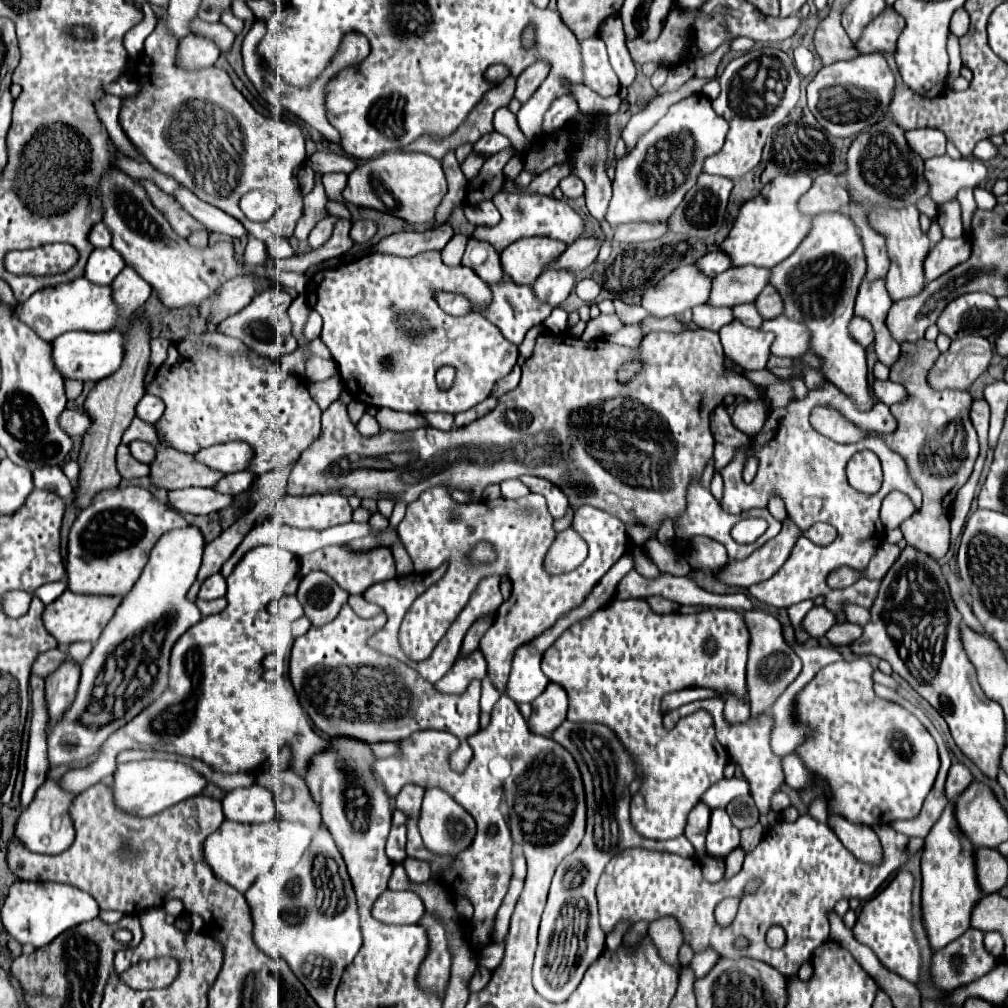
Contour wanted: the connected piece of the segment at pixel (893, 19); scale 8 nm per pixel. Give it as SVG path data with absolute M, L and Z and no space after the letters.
M888 5L884 9L884 13L880 13L864 29L864 35L856 43L856 47L862 53L876 53L876 51L890 51L890 53L894 53L896 41L898 41L902 31L904 31L904 17L900 17L900 13L894 13L894 7Z

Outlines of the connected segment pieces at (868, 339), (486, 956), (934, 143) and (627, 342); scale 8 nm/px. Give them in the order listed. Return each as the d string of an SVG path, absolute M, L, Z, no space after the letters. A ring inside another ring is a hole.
M852 317L850 325L848 325L848 331L852 333L852 339L858 341L860 345L864 345L864 347L868 347L874 341L872 325L868 321L864 321L862 317Z
M492 943L492 945L486 945L484 951L480 951L480 959L478 963L488 967L488 969L496 969L502 961L502 955L504 955L504 943Z
M938 129L906 131L906 141L908 145L912 145L912 151L918 153L922 159L946 155L946 137Z
M624 325L618 333L608 335L608 339L612 343L624 345L624 347L638 347L642 343L642 337L644 337L644 333L640 331L640 325Z

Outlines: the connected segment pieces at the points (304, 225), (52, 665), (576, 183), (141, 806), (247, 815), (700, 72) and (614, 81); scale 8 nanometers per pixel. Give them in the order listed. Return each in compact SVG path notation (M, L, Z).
M316 181L316 187L304 197L304 215L300 217L298 225L296 225L296 231L294 235L304 241L308 237L308 233L314 229L314 225L326 217L326 193L324 193L324 187L320 181Z
M50 649L40 653L40 657L36 657L36 661L32 663L32 675L40 675L40 677L48 677L54 669L60 667L62 661L68 659L68 653L64 649Z
M568 175L566 179L562 179L560 189L562 189L564 197L568 197L568 199L576 199L576 197L584 195L584 183L576 175Z
M148 759L148 761L132 761L122 763L114 771L114 783L110 785L114 805L122 809L124 813L136 815L136 817L150 817L160 811L164 811L170 805L176 805L188 797L200 795L206 787L206 779L198 775L192 767L176 761L160 761L160 759Z
M254 787L230 791L222 799L224 817L230 819L230 821L238 821L238 823L262 823L262 821L270 821L270 817L276 815L274 797L272 797L270 791L262 793L262 795L268 795L268 797L264 797L264 801L270 801L270 803L266 803L266 805L258 803L258 807L254 807Z
M728 39L728 41L722 43L716 51L712 51L712 53L708 53L708 55L704 55L704 57L696 57L696 59L694 59L696 77L714 77L714 75L716 75L716 67L718 67L722 55L730 51L730 43L732 43L732 39Z
M600 37L586 39L580 43L584 59L584 83L602 97L616 95L620 91L618 77L608 61L606 45Z

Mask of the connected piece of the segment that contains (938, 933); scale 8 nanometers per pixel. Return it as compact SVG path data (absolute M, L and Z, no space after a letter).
M950 803L928 837L922 851L922 925L926 929L932 951L946 947L970 927L970 913L982 891L976 881L974 845L958 829L954 819L954 805Z

